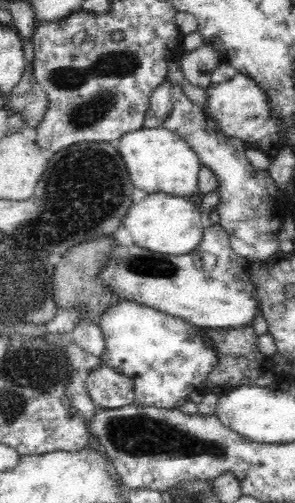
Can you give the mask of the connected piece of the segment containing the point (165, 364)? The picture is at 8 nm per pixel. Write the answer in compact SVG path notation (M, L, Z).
M127 299L115 300L102 314L99 327L104 334L105 349L104 355L100 357L101 362L133 381L135 400L143 406L178 408L192 391L202 390L204 379L212 373L219 360L216 350L204 345L202 337L198 335L198 327L180 317L167 315L152 306L140 305L139 302Z

